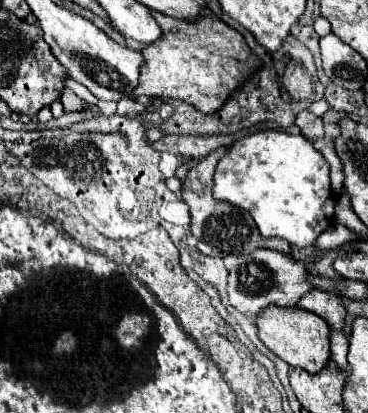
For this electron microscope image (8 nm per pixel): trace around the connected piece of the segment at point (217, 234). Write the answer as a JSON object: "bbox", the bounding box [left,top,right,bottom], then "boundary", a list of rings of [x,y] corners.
{"bbox":[181,147,291,257],"boundary":[[[219,147],[219,149],[211,151],[203,161],[193,165],[189,169],[187,177],[183,179],[183,197],[181,199],[189,205],[189,211],[191,211],[191,233],[197,239],[197,249],[211,257],[229,255],[229,253],[237,253],[237,255],[251,253],[257,247],[269,247],[269,249],[281,251],[285,255],[291,255],[291,245],[287,241],[261,237],[253,217],[247,211],[237,209],[231,203],[217,201],[213,197],[213,169],[216,169],[217,161],[225,155],[225,151],[227,151],[227,147]]]}

